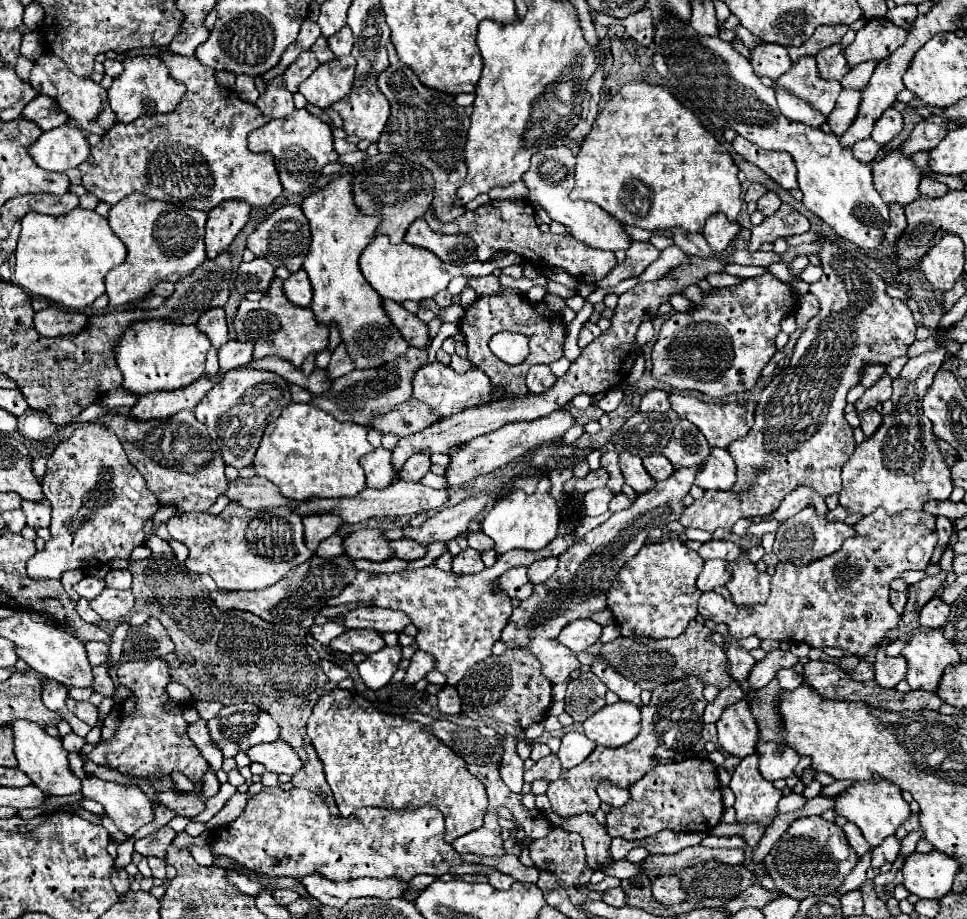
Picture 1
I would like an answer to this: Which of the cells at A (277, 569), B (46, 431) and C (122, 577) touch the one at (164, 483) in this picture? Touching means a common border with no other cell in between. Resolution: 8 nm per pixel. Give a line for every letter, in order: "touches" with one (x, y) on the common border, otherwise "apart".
A: touches (196, 510)
B: apart
C: apart

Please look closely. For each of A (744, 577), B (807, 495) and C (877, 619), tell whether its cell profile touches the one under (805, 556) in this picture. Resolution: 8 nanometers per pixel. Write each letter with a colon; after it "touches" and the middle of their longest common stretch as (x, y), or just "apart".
A: apart
B: touches (802, 509)
C: touches (822, 555)

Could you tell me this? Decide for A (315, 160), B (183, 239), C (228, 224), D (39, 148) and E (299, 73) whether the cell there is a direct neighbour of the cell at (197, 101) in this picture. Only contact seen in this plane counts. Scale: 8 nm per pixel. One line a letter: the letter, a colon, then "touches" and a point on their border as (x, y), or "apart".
A: touches (265, 152)
B: touches (161, 201)
C: touches (229, 200)
D: touches (86, 159)
E: apart

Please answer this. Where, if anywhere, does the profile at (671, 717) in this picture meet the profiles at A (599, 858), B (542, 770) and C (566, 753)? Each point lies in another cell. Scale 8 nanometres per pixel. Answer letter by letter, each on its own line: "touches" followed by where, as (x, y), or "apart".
A: touches (579, 813)
B: touches (557, 778)
C: touches (581, 762)

